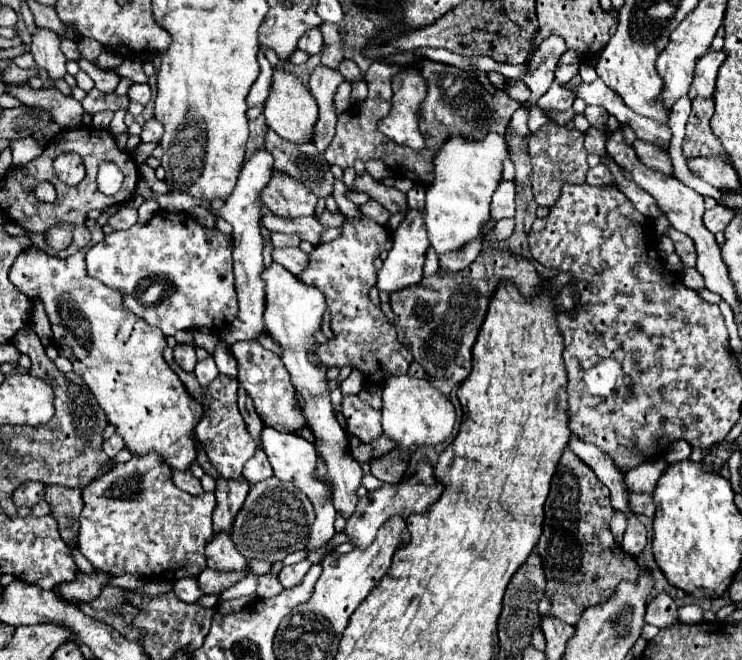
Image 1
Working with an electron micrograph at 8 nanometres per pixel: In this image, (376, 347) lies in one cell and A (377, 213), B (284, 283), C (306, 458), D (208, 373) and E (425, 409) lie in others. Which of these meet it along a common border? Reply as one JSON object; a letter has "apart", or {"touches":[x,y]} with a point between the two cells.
{"A":{"touches":[373,220]},"B":{"touches":[315,287]},"C":"apart","D":"apart","E":{"touches":[393,375]}}

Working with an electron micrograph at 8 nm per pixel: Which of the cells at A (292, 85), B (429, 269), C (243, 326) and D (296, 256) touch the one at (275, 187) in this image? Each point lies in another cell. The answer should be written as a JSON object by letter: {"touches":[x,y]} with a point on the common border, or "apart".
{"A":"apart","B":"apart","C":{"touches":[263,188]},"D":"apart"}

